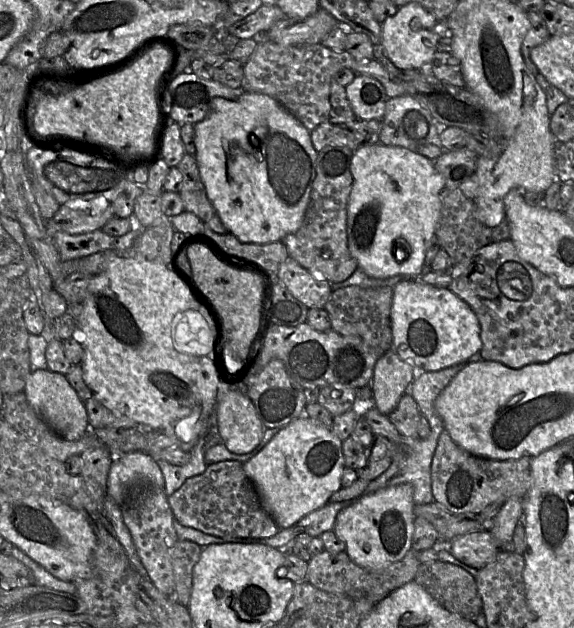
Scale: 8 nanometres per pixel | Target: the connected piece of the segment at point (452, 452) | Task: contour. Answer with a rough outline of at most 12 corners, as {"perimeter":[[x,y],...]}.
{"perimeter":[[444,430],[431,463],[435,503],[480,514],[524,498],[531,457],[472,455]]}

